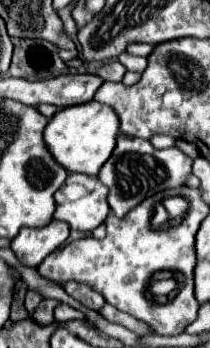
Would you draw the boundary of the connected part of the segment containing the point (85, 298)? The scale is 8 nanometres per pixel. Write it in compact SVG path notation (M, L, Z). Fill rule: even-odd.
M63 283L63 289L65 289L75 301L79 301L83 307L101 311L101 307L105 305L105 301L101 299L101 295L97 295L97 291L93 291L91 287L85 287L85 285L79 285L79 283Z

